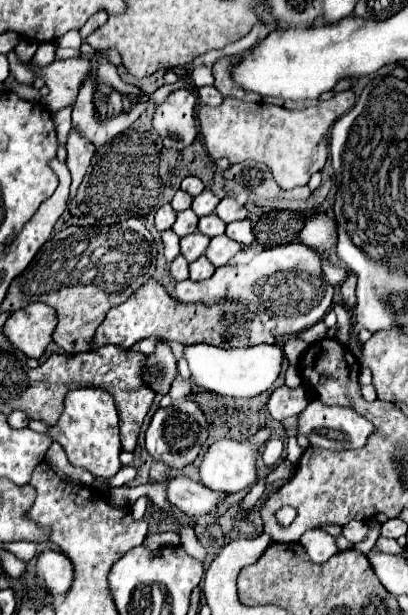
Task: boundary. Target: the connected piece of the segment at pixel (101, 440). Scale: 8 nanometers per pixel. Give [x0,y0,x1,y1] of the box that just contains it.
[49,388,119,478]

